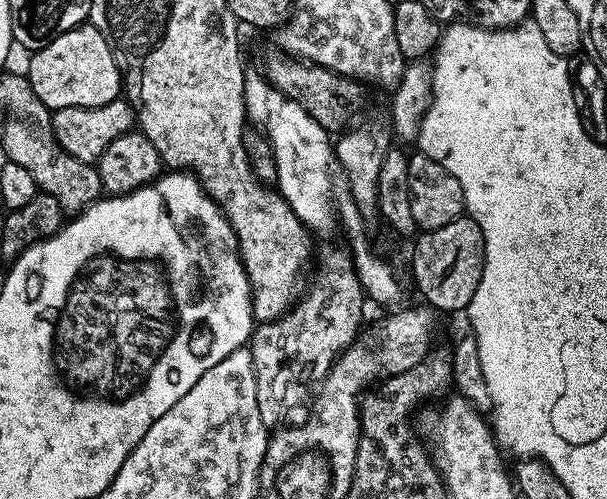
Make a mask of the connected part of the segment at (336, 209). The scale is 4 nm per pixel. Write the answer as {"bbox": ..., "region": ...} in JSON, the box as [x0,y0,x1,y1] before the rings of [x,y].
{"bbox":[245,68,401,306],"region":[[[249,68],[245,71],[245,113],[248,121],[265,133],[275,152],[277,193],[287,200],[287,204],[291,204],[295,216],[299,216],[301,223],[313,232],[318,230],[325,234],[335,229],[337,213],[341,213],[346,232],[353,234],[351,257],[366,299],[370,303],[378,302],[381,306],[395,305],[401,298],[401,282],[392,264],[369,250],[369,242],[364,234],[365,226],[361,223],[364,222],[363,215],[357,211],[356,204],[349,196],[349,184],[337,162],[330,131],[324,130],[312,116],[303,112],[295,100],[272,86],[260,69]]]}

